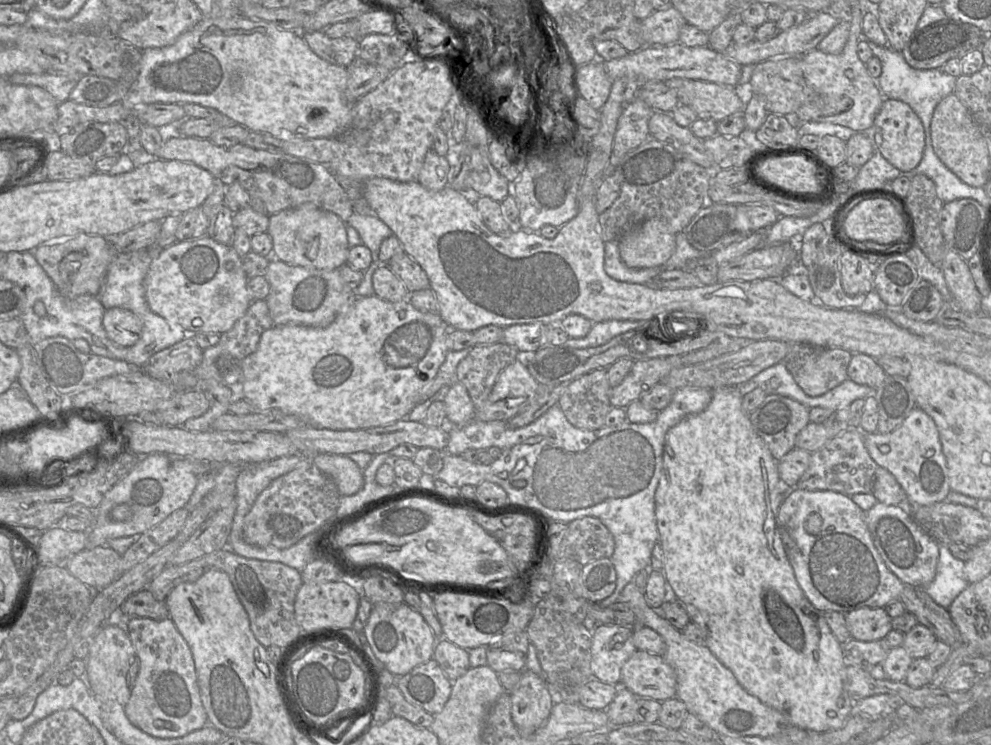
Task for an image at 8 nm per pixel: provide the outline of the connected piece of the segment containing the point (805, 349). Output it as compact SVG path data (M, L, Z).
M807 343L791 344L784 363L798 386L811 397L825 394L848 378L852 353Z

